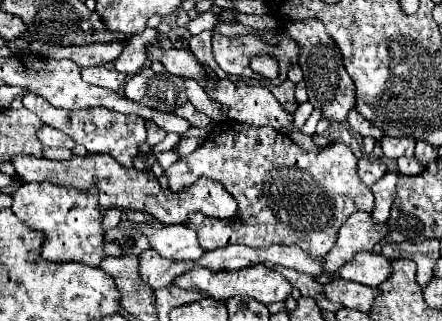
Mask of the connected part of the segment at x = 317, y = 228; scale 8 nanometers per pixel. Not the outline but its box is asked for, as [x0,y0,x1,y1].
[167,125,373,259]

